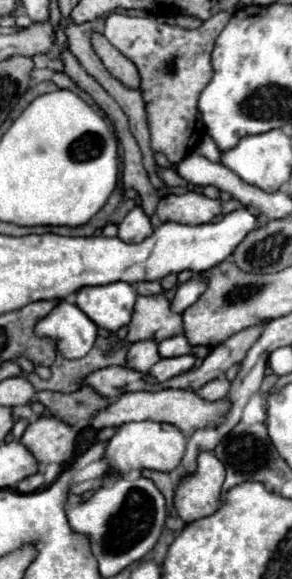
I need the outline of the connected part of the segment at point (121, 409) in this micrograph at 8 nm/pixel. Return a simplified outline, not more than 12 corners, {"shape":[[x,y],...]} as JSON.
{"shape":[[192,390],[124,392],[100,408],[94,430],[170,424],[190,438],[226,412]]}

